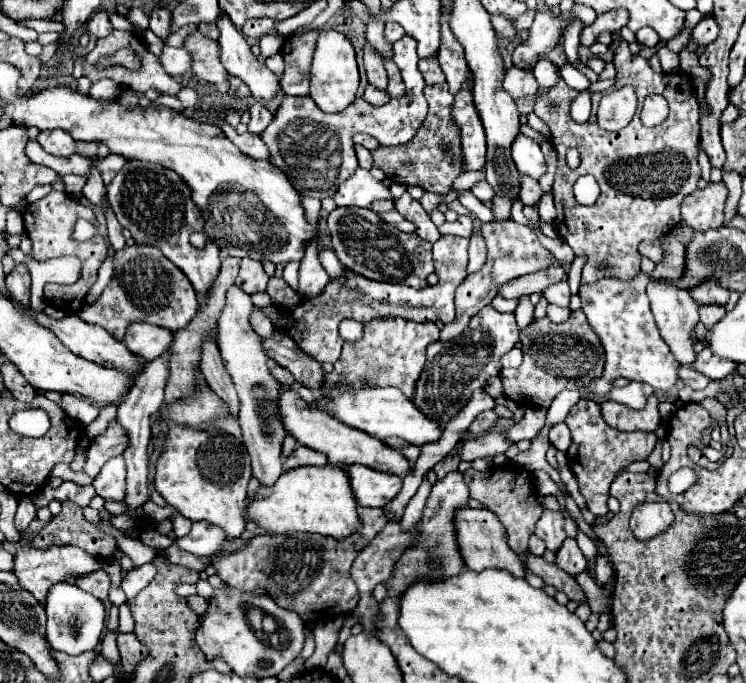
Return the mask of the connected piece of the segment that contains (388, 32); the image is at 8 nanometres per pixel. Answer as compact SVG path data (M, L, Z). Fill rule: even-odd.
M387 23L385 25L385 37L387 37L389 43L395 43L401 37L405 37L405 31L403 31L403 27L399 23Z

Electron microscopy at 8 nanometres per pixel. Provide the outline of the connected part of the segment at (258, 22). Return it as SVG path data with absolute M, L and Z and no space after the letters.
M249 19L245 25L243 25L243 35L249 37L249 39L261 39L263 35L269 35L273 33L273 27L275 27L275 21L273 19Z

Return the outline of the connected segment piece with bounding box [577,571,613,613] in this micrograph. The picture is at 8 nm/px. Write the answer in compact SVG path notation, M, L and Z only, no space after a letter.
M583 571L581 575L577 575L577 583L585 591L587 603L589 603L589 607L591 607L593 613L609 613L611 611L611 603L613 603L611 593L605 587L597 585L587 571Z

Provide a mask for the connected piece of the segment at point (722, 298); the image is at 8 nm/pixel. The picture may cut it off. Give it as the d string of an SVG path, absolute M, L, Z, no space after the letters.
M701 283L701 287L691 291L691 297L697 305L727 305L729 291L721 291L715 283Z

